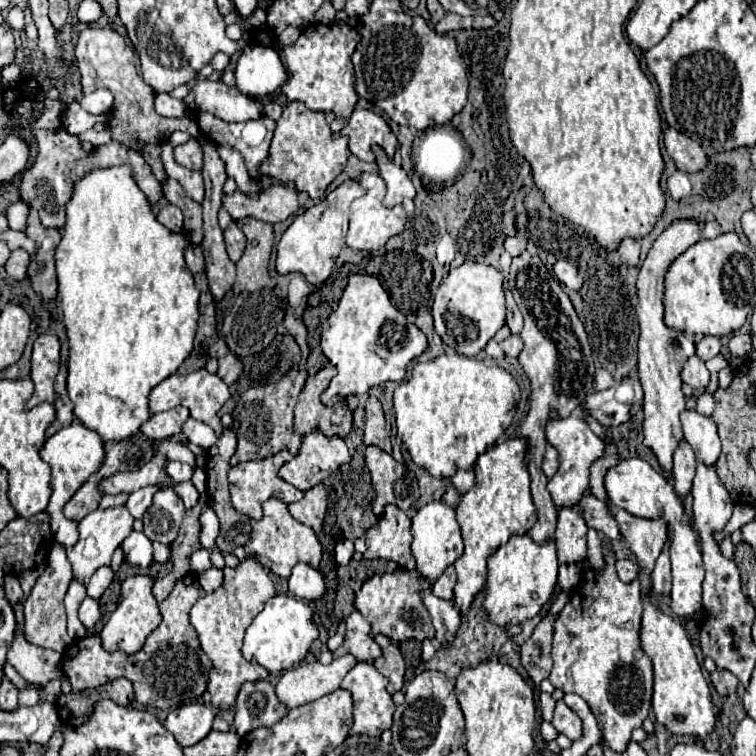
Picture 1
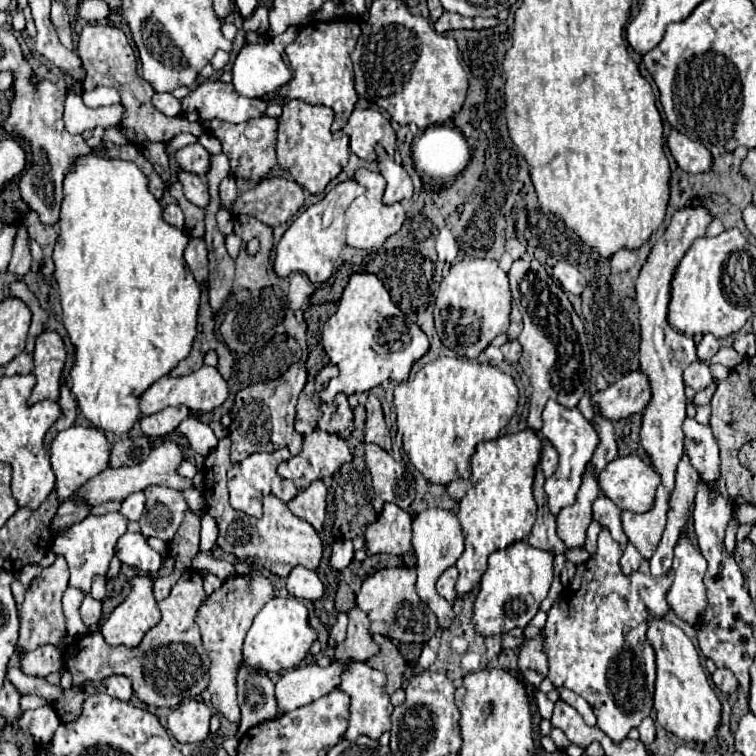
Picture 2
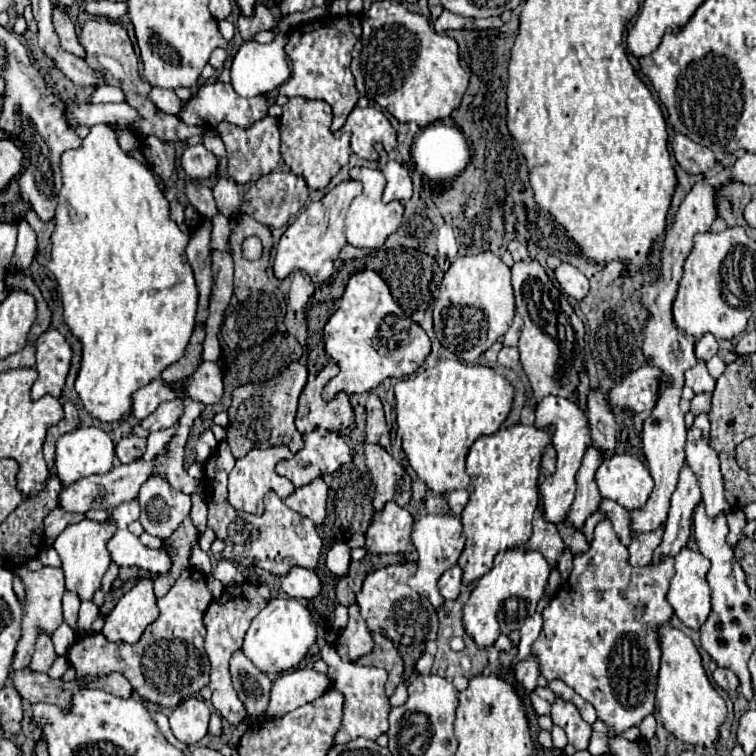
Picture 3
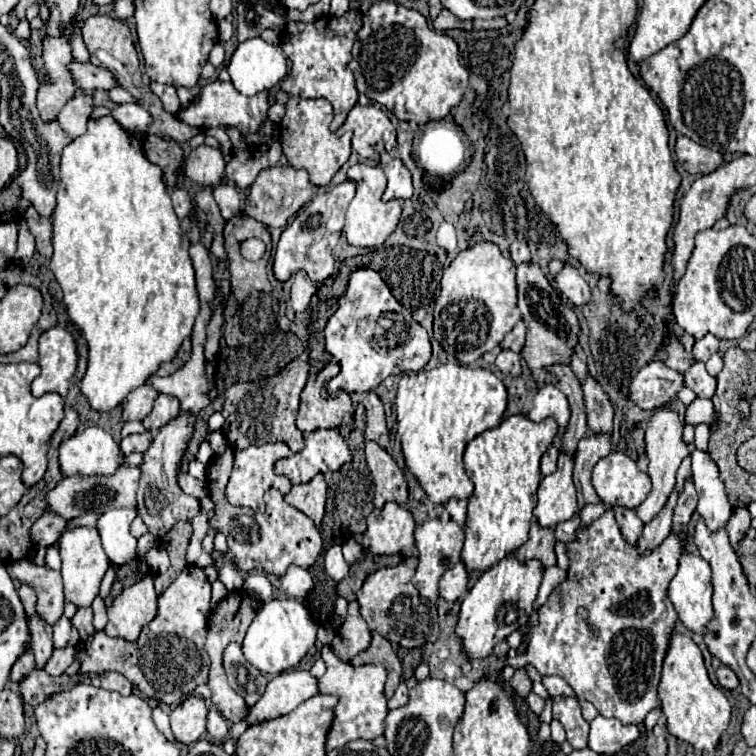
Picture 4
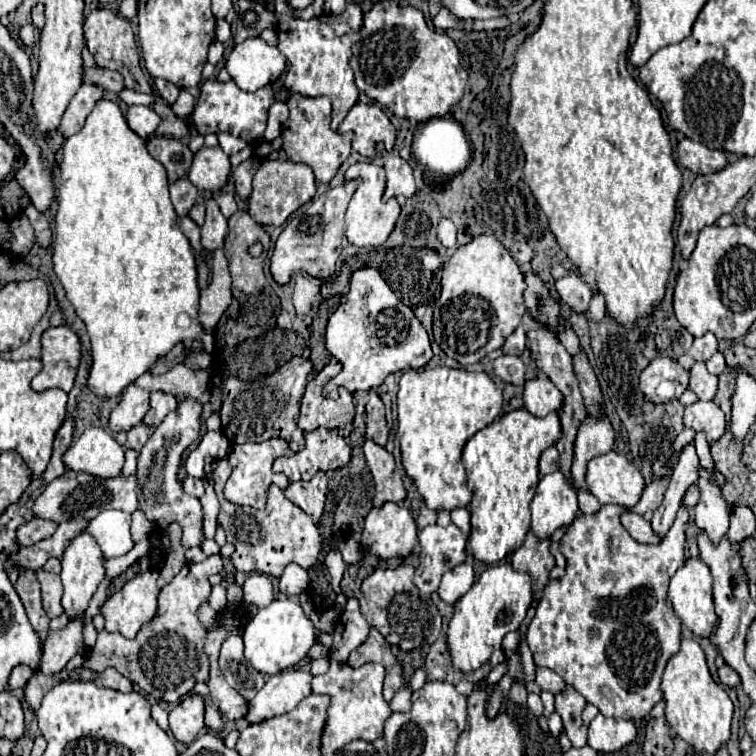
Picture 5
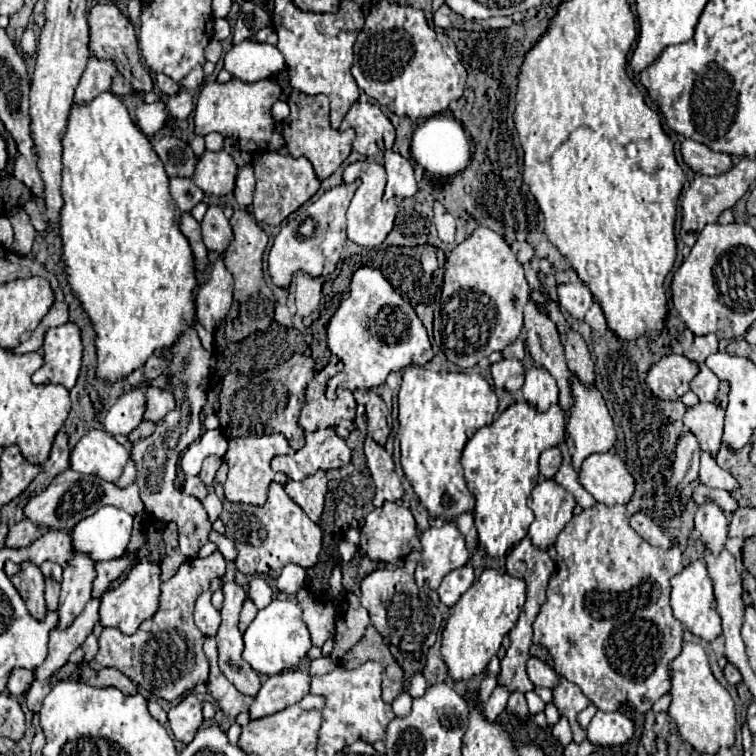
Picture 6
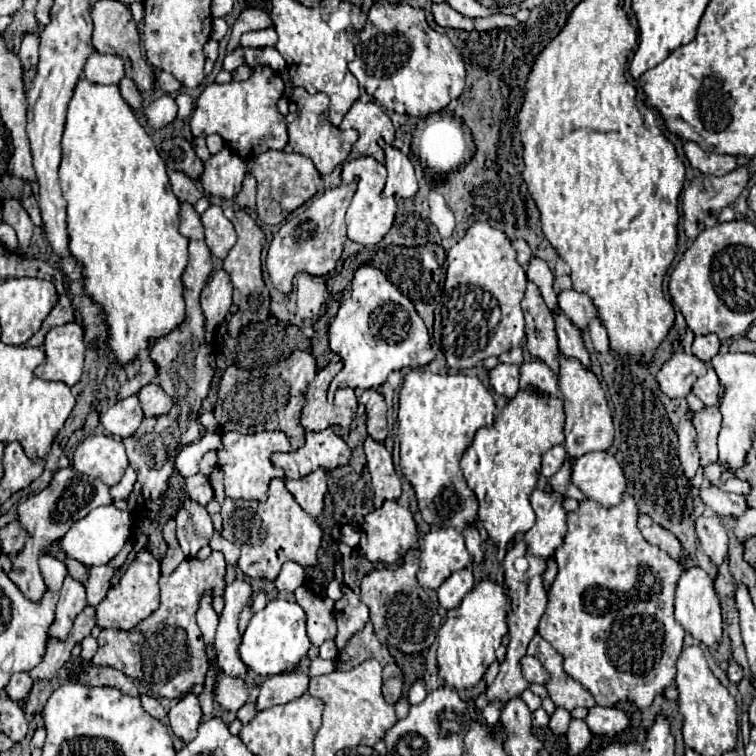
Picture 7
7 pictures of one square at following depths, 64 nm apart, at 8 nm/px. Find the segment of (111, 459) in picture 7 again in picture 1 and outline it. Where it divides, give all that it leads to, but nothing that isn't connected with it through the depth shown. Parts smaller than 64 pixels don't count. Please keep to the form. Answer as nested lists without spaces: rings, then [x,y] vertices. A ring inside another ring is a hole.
[[[74,420],[68,428],[58,430],[54,436],[50,436],[46,440],[46,444],[40,450],[40,458],[52,468],[52,480],[50,480],[52,496],[50,496],[50,504],[48,504],[50,530],[54,534],[56,542],[72,546],[78,540],[78,524],[64,518],[62,510],[64,510],[64,504],[74,496],[74,492],[86,482],[86,478],[100,468],[100,464],[104,460],[104,444],[96,432],[86,430],[80,422]]]

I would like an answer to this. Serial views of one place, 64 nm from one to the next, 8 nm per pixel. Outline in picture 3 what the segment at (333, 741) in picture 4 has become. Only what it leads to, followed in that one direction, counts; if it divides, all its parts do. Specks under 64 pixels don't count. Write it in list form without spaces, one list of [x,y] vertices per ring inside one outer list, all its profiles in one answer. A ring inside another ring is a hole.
[[[326,644],[320,650],[322,660],[328,664],[328,674],[334,680],[332,688],[342,692],[346,702],[344,702],[344,718],[342,718],[342,728],[334,736],[334,744],[346,744],[356,740],[358,736],[376,740],[378,736],[388,732],[388,714],[390,714],[390,702],[384,692],[386,684],[386,672],[382,668],[372,668],[372,666],[360,666],[356,662],[342,662],[336,654],[336,648],[332,644]]]

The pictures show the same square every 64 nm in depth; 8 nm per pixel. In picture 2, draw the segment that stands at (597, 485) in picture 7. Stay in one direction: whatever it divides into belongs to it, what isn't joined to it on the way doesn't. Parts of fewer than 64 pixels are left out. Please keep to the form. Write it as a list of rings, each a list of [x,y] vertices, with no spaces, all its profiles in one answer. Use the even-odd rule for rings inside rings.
[[[624,456],[610,462],[598,476],[598,482],[620,510],[642,514],[654,506],[660,476],[638,456]]]

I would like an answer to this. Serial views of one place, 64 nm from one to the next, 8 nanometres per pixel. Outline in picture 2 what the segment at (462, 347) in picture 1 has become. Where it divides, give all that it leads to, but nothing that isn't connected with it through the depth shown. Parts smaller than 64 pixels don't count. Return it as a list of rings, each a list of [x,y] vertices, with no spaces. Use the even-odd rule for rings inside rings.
[[[462,260],[456,262],[438,288],[434,302],[436,332],[444,346],[464,358],[478,358],[482,350],[510,324],[510,288],[508,276],[494,260]]]

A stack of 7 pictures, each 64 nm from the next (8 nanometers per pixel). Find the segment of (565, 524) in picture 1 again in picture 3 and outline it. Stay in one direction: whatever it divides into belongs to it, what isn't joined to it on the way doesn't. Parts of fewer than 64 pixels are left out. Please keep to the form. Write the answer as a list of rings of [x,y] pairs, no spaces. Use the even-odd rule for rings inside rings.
[[[592,446],[588,448],[584,460],[582,460],[582,466],[576,474],[576,484],[578,484],[578,490],[576,490],[576,500],[572,504],[572,508],[568,510],[568,516],[566,516],[566,524],[574,530],[582,530],[586,518],[590,514],[594,514],[598,510],[598,504],[602,500],[598,488],[596,488],[596,468],[602,464],[602,454]]]

